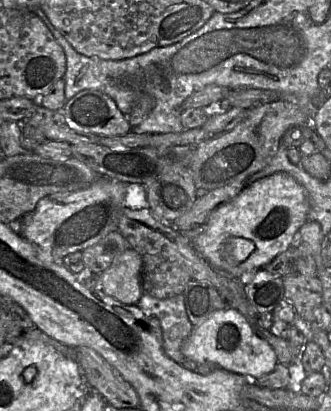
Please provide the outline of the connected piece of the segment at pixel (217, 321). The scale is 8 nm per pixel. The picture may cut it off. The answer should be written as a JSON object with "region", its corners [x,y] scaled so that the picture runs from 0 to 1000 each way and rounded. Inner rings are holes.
{"region":[[[692,747],[640,762],[619,783],[586,796],[550,859],[598,888],[650,886],[671,900],[770,922],[825,905],[840,886],[819,842],[767,810],[725,759]]]}

